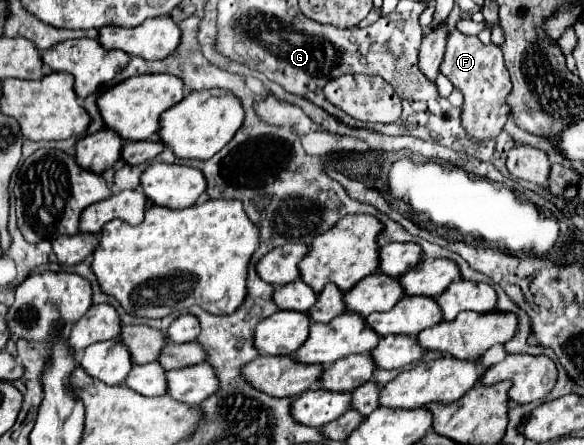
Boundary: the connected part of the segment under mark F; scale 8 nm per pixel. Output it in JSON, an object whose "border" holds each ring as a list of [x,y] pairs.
{"border":[[[451,30],[447,36],[447,50],[441,72],[453,82],[455,90],[463,94],[461,122],[469,136],[473,136],[475,140],[495,138],[495,134],[499,134],[507,122],[507,94],[511,92],[511,78],[505,68],[501,48],[493,44],[485,46],[477,36],[465,36],[459,30]]]}

